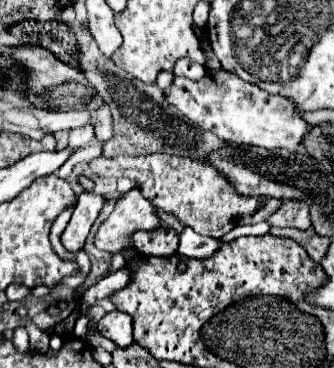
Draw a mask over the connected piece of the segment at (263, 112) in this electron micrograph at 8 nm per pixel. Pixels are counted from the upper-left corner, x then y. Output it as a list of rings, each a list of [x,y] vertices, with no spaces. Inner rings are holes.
[[[208,70],[200,82],[174,78],[166,90],[166,98],[194,124],[214,132],[220,140],[226,142],[262,146],[268,150],[284,148],[288,152],[296,152],[308,134],[308,124],[294,112],[288,98],[268,94],[226,70]]]

